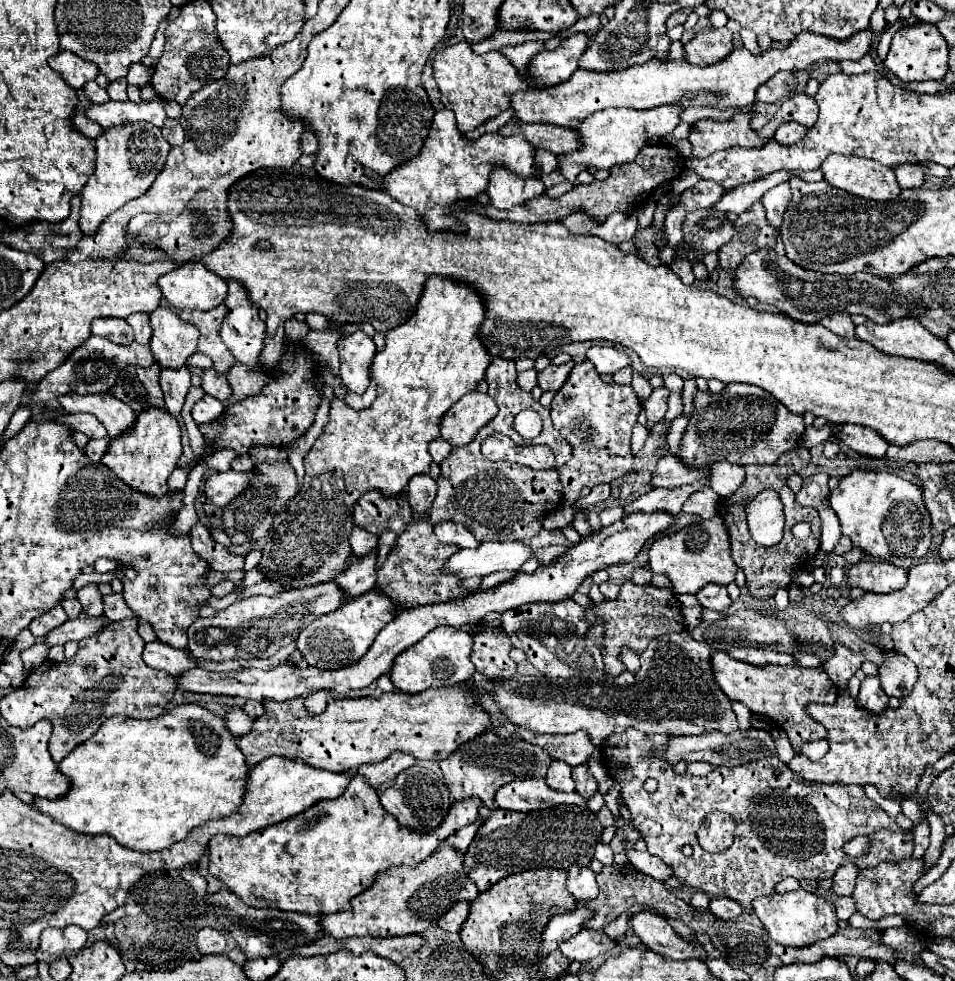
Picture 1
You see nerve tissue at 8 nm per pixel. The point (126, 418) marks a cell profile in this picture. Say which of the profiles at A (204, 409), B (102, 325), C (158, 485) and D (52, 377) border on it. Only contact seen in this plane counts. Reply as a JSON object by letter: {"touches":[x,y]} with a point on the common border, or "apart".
{"A":"apart","B":"apart","C":{"touches":[127,432]},"D":{"touches":[81,394]}}

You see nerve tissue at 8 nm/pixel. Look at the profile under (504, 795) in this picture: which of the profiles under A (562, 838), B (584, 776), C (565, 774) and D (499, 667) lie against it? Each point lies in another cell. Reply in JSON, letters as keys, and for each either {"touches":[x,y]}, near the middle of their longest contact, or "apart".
{"A":{"touches":[542,809]},"B":{"touches":[580,795]},"C":{"touches":[556,789]},"D":"apart"}

